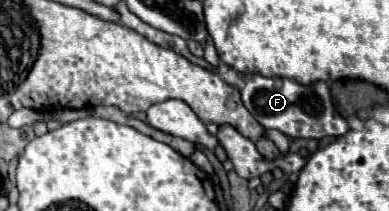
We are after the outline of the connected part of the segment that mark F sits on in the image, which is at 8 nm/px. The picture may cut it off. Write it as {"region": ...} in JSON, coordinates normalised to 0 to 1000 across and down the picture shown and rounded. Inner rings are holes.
{"region":[[[653,351],[622,427],[622,483],[679,607],[710,607],[746,654],[823,664],[833,645],[879,645],[895,626],[889,569],[859,521],[848,417],[823,379],[797,408],[776,408],[740,370],[684,370]]]}

